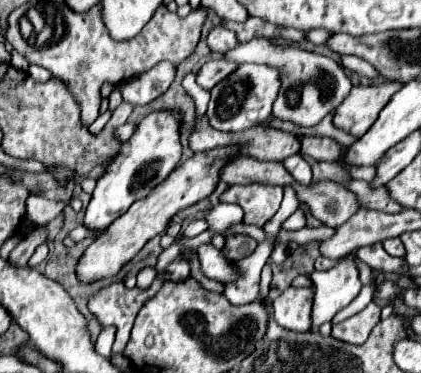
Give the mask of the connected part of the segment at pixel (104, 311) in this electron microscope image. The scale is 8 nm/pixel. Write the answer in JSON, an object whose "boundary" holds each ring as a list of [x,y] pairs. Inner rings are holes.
{"boundary":[[[155,279],[153,285],[147,291],[141,289],[127,289],[123,283],[111,283],[109,287],[97,291],[93,297],[89,297],[89,311],[93,317],[97,317],[101,329],[103,327],[115,327],[115,343],[113,343],[113,353],[123,353],[123,347],[127,345],[129,333],[131,333],[131,323],[135,321],[137,311],[141,305],[159,291],[163,285],[161,279]]]}

